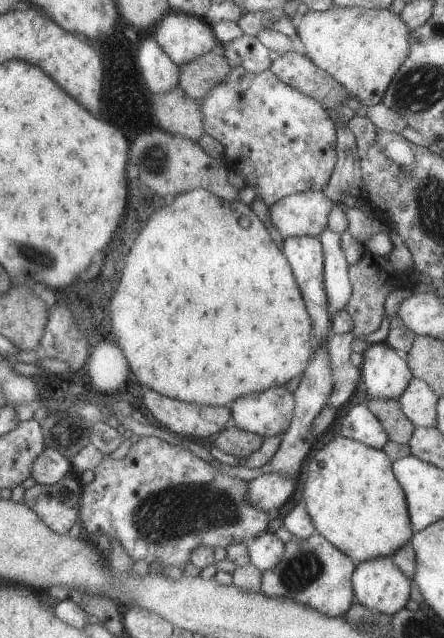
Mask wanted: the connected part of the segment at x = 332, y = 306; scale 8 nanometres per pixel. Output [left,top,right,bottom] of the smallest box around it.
[320,227,353,314]

